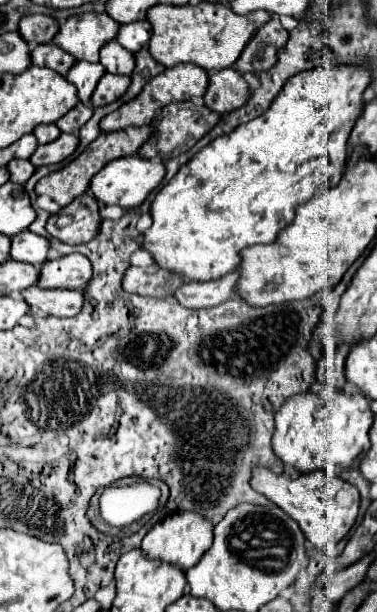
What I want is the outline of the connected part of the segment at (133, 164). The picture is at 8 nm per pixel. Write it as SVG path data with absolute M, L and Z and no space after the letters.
M130 155L130 157L120 157L120 159L106 163L92 177L90 191L104 205L116 205L118 203L124 209L132 209L132 207L140 207L146 201L150 191L160 185L162 177L164 177L162 161L150 161L150 159L142 159L138 155Z

